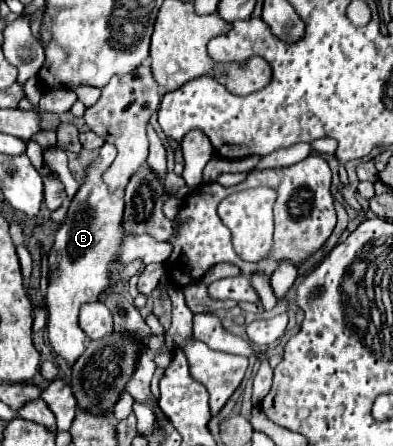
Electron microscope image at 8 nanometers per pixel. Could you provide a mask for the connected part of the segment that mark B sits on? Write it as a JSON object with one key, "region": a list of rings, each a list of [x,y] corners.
{"region":[[[103,144],[99,148],[99,156],[91,164],[87,178],[79,186],[79,192],[75,194],[67,218],[57,230],[55,244],[51,248],[51,254],[47,258],[49,264],[49,286],[47,286],[47,336],[53,352],[63,358],[69,366],[83,354],[85,346],[85,334],[81,332],[77,324],[77,314],[81,304],[99,300],[99,294],[107,288],[109,280],[109,264],[113,260],[131,262],[135,258],[141,258],[143,264],[151,262],[167,262],[173,246],[167,242],[155,242],[151,236],[127,236],[121,228],[121,216],[123,216],[123,192],[107,192],[107,186],[101,180],[101,174],[109,164],[115,160],[115,146]]]}

